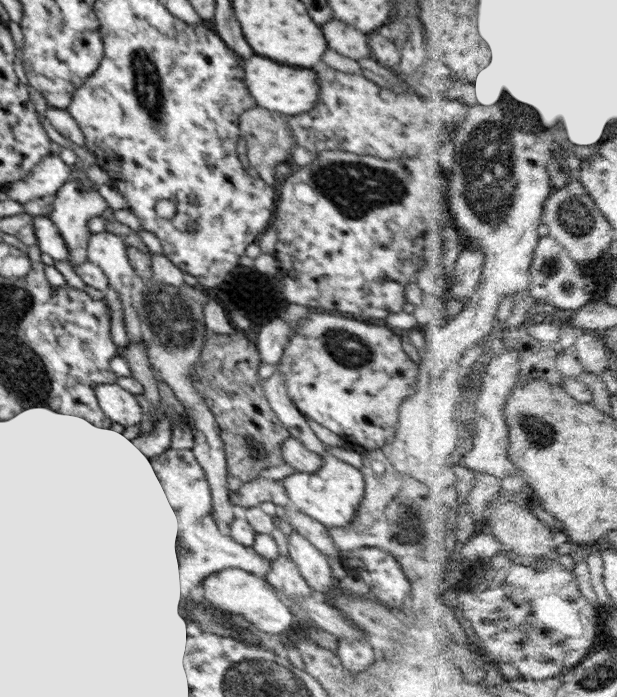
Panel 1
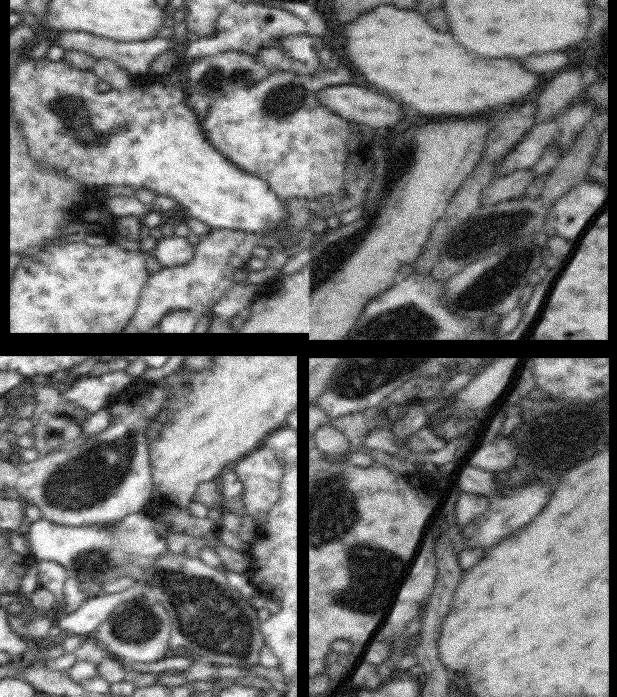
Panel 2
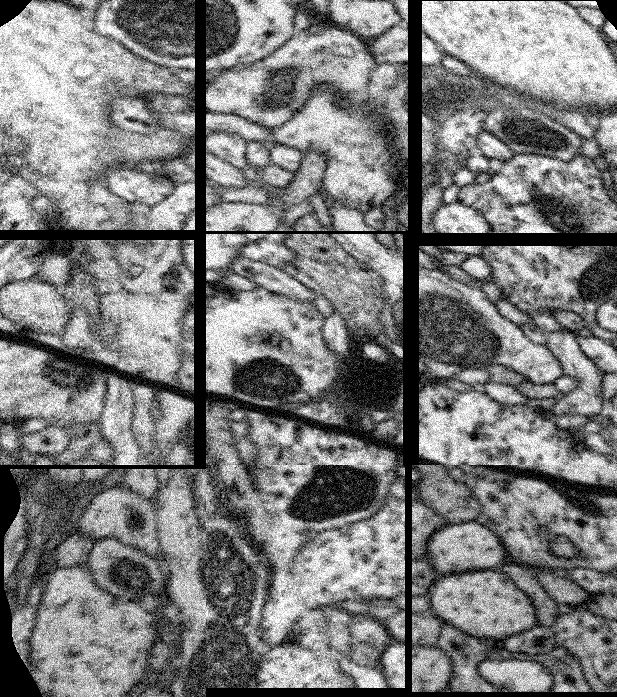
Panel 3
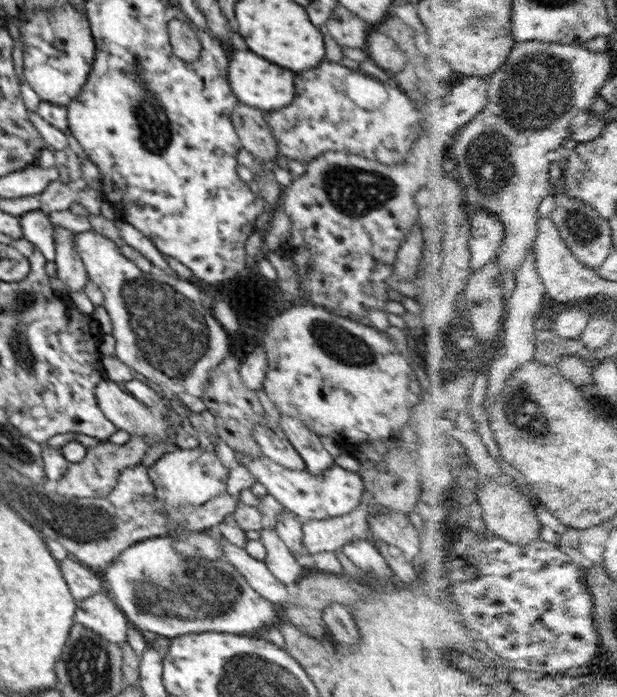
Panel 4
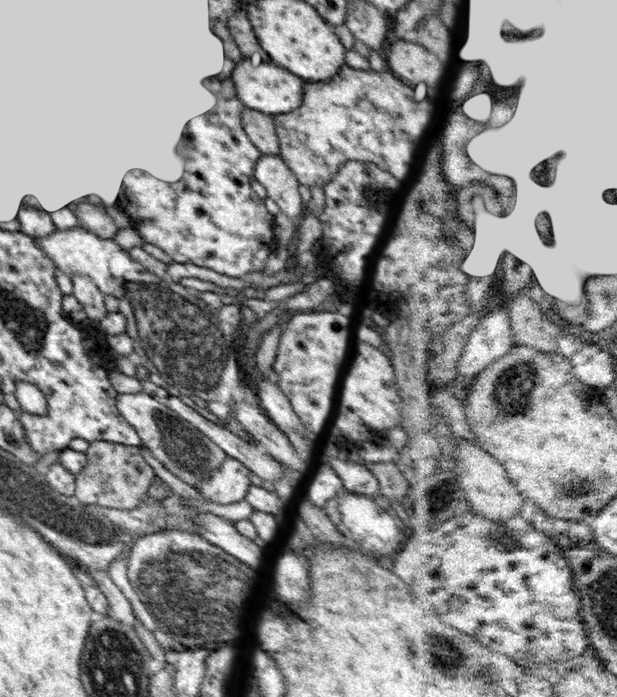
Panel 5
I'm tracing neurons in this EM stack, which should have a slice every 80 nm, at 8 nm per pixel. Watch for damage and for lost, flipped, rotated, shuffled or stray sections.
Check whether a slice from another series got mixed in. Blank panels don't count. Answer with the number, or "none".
2

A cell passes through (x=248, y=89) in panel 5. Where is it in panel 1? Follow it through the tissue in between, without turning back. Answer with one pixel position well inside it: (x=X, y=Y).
(x=289, y=91)

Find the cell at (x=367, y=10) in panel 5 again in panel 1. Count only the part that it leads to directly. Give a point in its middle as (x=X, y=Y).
(x=347, y=41)

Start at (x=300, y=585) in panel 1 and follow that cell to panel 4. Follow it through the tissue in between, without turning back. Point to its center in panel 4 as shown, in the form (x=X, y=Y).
(x=280, y=560)

